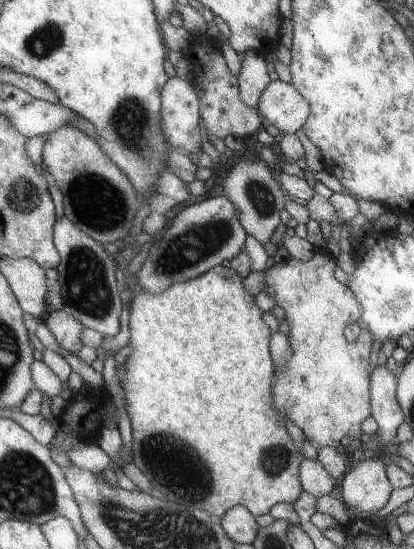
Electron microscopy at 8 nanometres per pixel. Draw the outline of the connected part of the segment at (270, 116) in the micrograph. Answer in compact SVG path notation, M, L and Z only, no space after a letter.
M281 79L270 81L262 92L256 109L264 115L267 124L279 128L281 134L296 134L310 117L310 103L292 85Z

